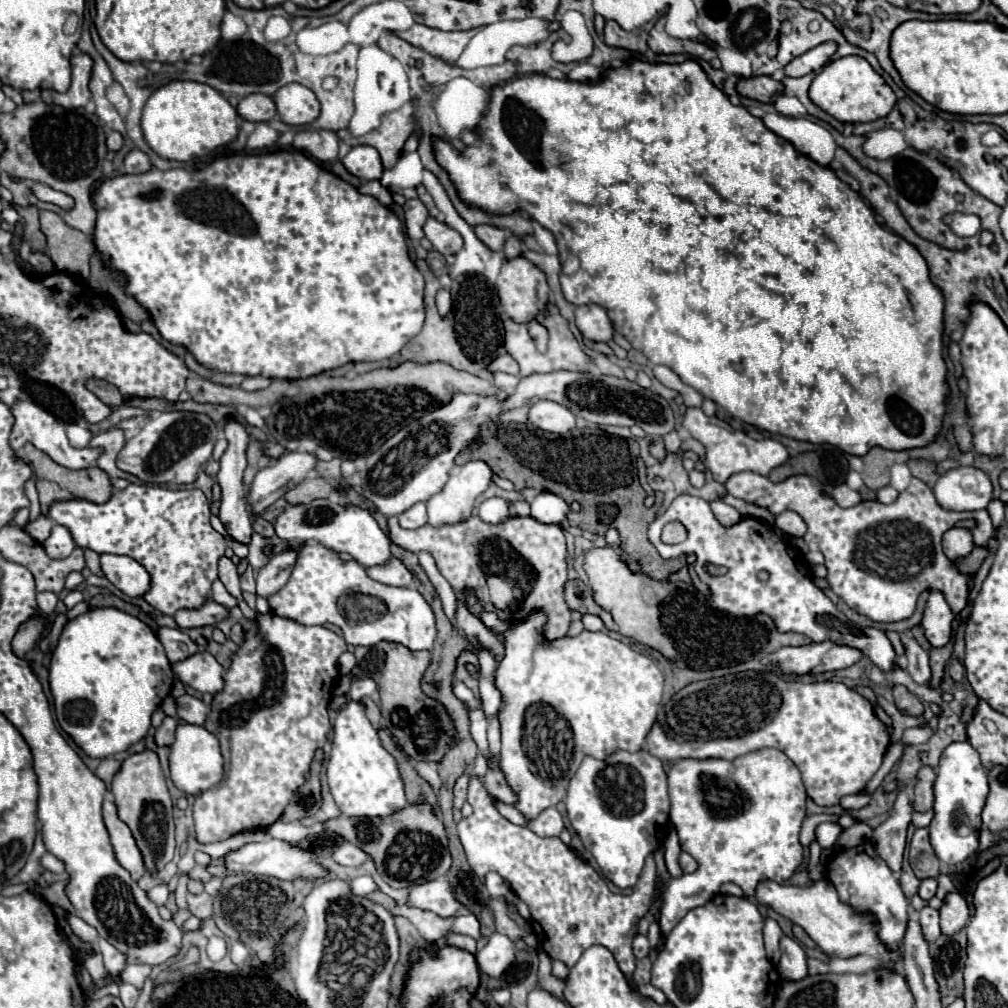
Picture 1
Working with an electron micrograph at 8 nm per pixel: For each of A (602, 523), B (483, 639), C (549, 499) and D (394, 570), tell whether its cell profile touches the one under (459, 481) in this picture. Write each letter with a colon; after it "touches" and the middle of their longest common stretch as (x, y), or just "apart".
A: touches (477, 460)
B: touches (449, 524)
C: apart
D: apart

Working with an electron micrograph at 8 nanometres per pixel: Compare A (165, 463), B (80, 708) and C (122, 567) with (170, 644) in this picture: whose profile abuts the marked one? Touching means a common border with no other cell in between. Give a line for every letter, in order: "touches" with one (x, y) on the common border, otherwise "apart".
A: apart
B: touches (163, 648)
C: apart

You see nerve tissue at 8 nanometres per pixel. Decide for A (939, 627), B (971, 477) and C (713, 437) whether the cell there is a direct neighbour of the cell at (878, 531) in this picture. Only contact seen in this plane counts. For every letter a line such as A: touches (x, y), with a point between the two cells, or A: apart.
A: touches (945, 600)
B: touches (952, 510)
C: touches (742, 472)

